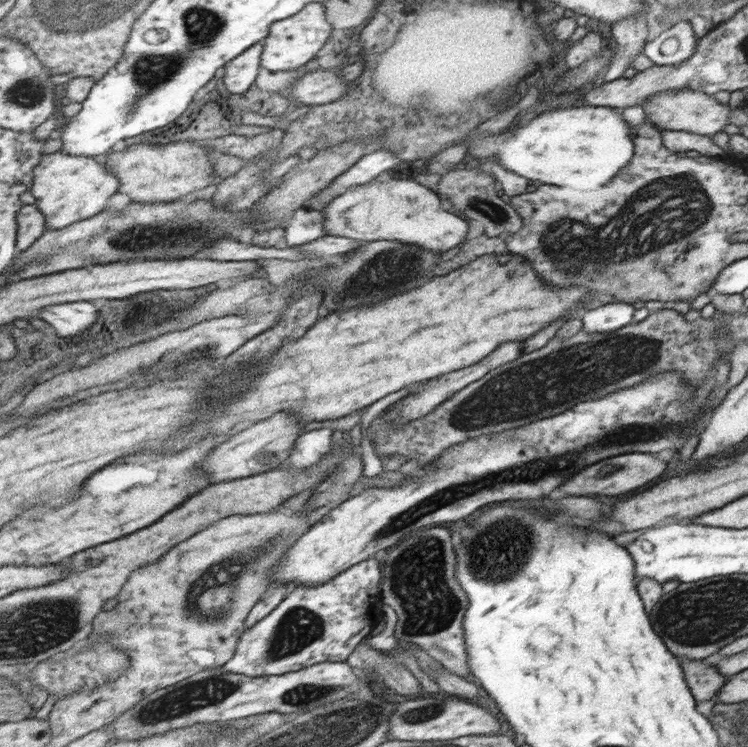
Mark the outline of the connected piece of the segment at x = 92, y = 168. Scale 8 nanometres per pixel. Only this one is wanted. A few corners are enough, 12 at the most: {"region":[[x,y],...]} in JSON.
{"region":[[44,155],[31,190],[49,230],[99,215],[120,190],[101,158]]}

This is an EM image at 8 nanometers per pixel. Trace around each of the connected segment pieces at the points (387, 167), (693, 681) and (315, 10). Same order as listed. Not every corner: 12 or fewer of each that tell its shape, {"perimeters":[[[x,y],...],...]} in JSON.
{"perimeters":[[[377,148],[361,156],[331,184],[365,184],[405,167],[393,153]],[[683,659],[697,702],[710,704],[727,680],[699,660]],[[321,3],[276,20],[262,66],[296,70],[325,44]]]}

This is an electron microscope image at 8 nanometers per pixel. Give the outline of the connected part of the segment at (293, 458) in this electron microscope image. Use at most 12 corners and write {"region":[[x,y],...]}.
{"region":[[327,426],[295,438],[283,465],[313,466],[329,450]]}

